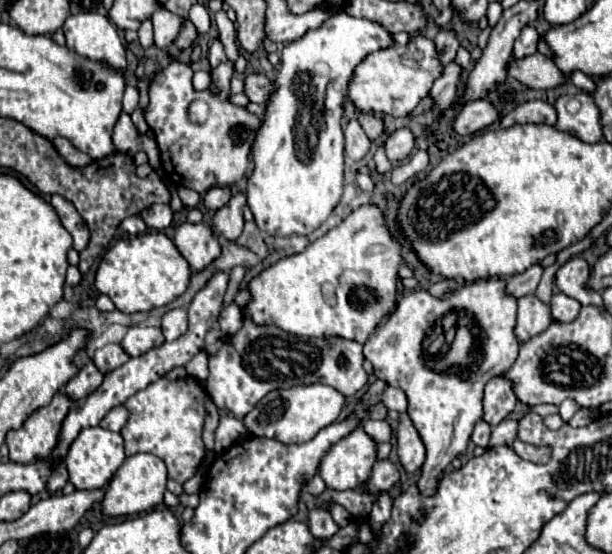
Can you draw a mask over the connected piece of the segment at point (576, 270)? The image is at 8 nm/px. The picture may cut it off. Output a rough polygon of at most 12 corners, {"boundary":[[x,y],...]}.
{"boundary":[[570,257],[556,271],[556,287],[592,303],[586,287],[590,267],[582,257]]}

